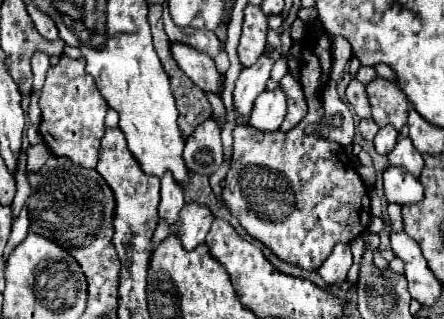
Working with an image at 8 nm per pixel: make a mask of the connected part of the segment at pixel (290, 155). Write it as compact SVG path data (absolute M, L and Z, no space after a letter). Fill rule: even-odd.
M308 23L306 33L302 37L302 89L308 101L308 115L288 133L284 131L254 131L250 125L238 125L234 129L234 157L230 163L230 171L224 179L222 199L224 205L238 217L240 225L254 239L262 241L272 253L276 253L282 261L294 263L302 269L318 269L324 259L330 255L332 247L338 241L352 241L358 237L370 223L370 197L364 181L354 169L352 161L346 157L344 149L338 143L330 143L322 139L322 135L306 135L304 127L310 123L318 123L322 119L322 101L320 91L324 89L328 75L332 69L332 41L326 31L318 23Z

